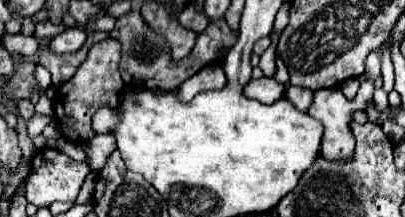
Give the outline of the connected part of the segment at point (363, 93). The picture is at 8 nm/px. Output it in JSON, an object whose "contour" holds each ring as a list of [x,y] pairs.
{"contour":[[[382,48],[374,50],[368,60],[366,60],[366,74],[368,74],[368,80],[360,84],[360,90],[356,94],[354,100],[346,100],[344,94],[334,88],[334,90],[328,90],[328,88],[320,88],[314,92],[314,100],[308,108],[308,114],[312,118],[316,118],[318,122],[322,122],[324,126],[324,136],[322,136],[322,146],[320,146],[320,152],[326,160],[348,160],[354,152],[354,136],[350,132],[350,120],[352,120],[352,112],[354,110],[364,110],[372,98],[372,92],[374,92],[374,80],[376,76],[380,74],[380,52]]]}

